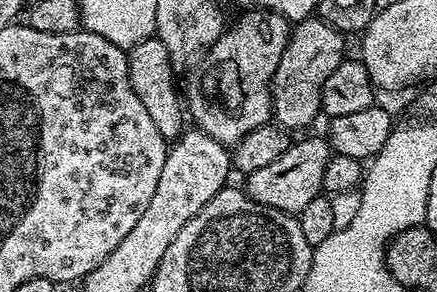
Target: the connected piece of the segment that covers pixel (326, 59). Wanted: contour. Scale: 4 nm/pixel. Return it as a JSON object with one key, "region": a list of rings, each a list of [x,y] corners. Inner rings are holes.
{"region":[[[308,18],[298,21],[292,27],[291,37],[287,39],[285,46],[285,54],[281,54],[281,62],[277,66],[277,74],[271,83],[271,115],[274,123],[284,130],[292,130],[291,128],[307,128],[318,117],[321,112],[321,86],[325,86],[325,82],[329,78],[329,74],[333,74],[333,70],[337,70],[337,66],[341,66],[341,62],[345,59],[343,52],[344,33],[339,32],[333,26],[329,26],[325,21],[318,18]]]}

